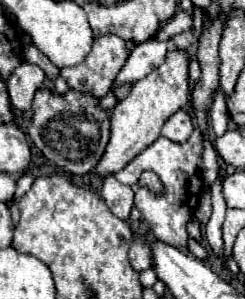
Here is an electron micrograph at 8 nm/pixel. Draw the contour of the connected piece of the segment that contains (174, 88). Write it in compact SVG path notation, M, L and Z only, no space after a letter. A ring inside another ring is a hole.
M172 49L166 53L166 59L160 67L156 67L150 75L146 75L142 81L134 83L130 95L120 101L112 111L112 135L110 143L106 147L104 159L100 159L96 173L98 175L112 175L136 155L136 151L142 151L148 147L148 143L154 143L160 137L160 129L164 121L174 115L180 107L190 103L190 57L186 49Z

